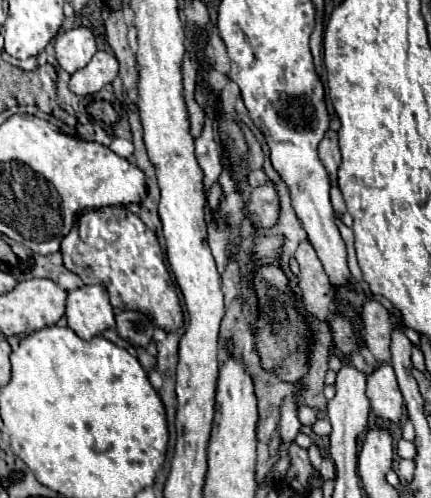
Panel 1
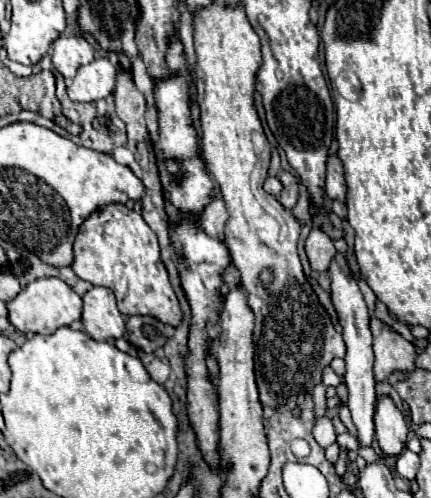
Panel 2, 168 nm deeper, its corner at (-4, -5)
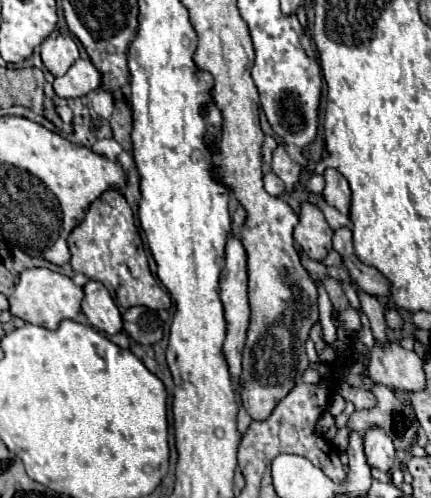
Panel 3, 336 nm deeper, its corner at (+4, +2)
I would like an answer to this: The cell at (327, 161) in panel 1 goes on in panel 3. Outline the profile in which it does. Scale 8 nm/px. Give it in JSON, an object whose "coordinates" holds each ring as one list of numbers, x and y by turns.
{"coordinates":[[326,169,324,179,326,179,324,199,328,201,328,205,336,207,342,215,348,215,350,213,350,199,352,199,348,181,336,169]]}

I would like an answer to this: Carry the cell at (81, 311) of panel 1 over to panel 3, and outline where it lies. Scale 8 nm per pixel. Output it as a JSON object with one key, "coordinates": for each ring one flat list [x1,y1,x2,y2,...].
{"coordinates":[[88,281,84,285,84,301,82,311,88,315,88,321,92,327,96,327,102,333,114,335,122,331,122,315,108,293,108,289,98,281]]}

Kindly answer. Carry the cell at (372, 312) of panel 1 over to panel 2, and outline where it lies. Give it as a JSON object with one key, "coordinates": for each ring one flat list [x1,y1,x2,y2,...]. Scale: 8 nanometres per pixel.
{"coordinates":[[372,316,372,336,374,336,374,376,376,380,386,380,386,376,394,370,402,370,410,374,414,370,414,344,404,340,398,332,394,332,386,322]]}

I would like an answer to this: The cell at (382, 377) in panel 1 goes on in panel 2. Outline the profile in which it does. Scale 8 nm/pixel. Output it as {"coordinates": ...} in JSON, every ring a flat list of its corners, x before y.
{"coordinates":[[390,396,378,398,374,412,374,426,376,426,376,440,382,452,388,456,398,456,406,446,410,428]]}

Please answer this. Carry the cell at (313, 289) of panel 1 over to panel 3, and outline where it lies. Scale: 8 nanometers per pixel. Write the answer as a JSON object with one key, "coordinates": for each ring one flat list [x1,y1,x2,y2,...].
{"coordinates":[[310,201,302,203,298,213,298,225,294,227,296,243,306,251,310,259,322,261,332,249,332,229,326,223,322,211]]}

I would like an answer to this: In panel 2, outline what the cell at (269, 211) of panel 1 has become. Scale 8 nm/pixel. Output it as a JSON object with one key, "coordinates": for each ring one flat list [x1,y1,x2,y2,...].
{"coordinates":[[280,172,278,178,282,182,282,192,278,194,278,202,286,210,292,210,296,200,298,200,298,182,296,182,296,178,290,172]]}

